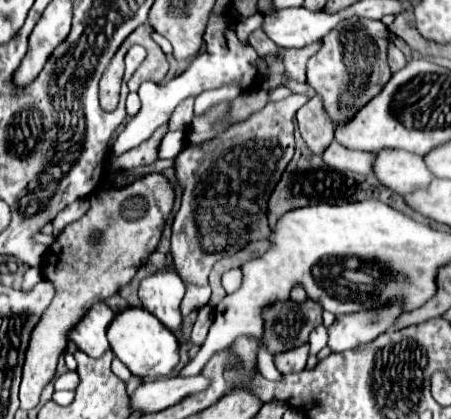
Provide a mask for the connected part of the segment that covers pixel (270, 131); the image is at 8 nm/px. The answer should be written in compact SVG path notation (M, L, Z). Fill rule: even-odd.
M290 95L284 101L268 103L262 111L230 127L220 137L214 137L202 145L188 145L180 151L174 173L182 189L182 205L174 215L172 225L172 259L174 265L178 265L180 277L184 281L206 285L208 275L218 259L238 253L248 243L268 239L272 235L268 225L268 199L294 155L294 115L306 101L308 97L304 95Z

